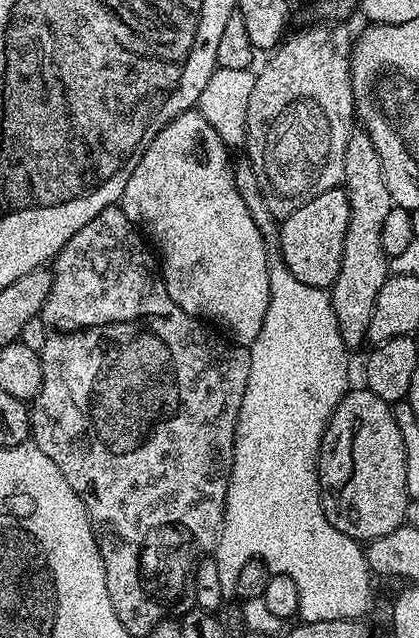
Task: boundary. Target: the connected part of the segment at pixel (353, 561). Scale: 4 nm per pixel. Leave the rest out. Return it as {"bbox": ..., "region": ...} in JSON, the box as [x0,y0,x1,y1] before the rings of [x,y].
{"bbox":[213,153,373,622],"region":[[[245,153],[234,156],[233,170],[237,193],[253,217],[253,225],[263,238],[267,250],[269,273],[269,309],[261,333],[250,344],[251,364],[241,413],[237,417],[233,465],[229,477],[227,500],[223,510],[223,528],[215,543],[213,558],[217,565],[217,578],[224,592],[234,592],[237,575],[250,559],[260,559],[271,573],[293,577],[300,595],[298,618],[302,622],[363,619],[371,607],[371,579],[373,572],[367,563],[367,552],[360,540],[351,539],[341,529],[329,525],[319,496],[319,446],[331,420],[333,409],[349,390],[347,384],[347,355],[349,348],[341,341],[337,313],[333,313],[330,294],[324,288],[305,285],[297,281],[283,260],[281,253],[280,220],[275,219],[266,205],[258,184],[258,173]]]}

